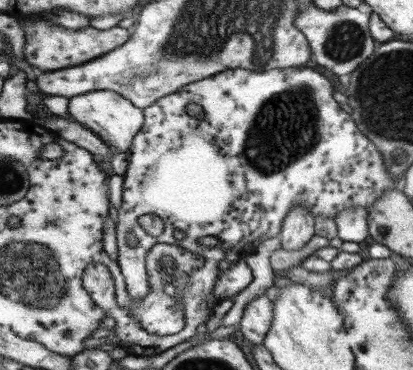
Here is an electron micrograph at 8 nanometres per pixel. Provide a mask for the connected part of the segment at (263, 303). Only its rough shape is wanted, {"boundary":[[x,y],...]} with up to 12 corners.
{"boundary":[[265,294],[245,306],[239,326],[244,338],[262,343],[273,312]]}

